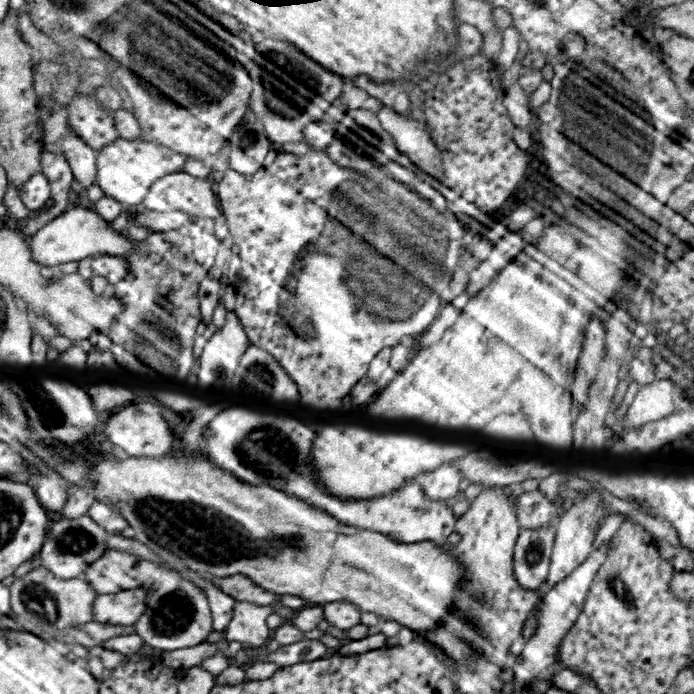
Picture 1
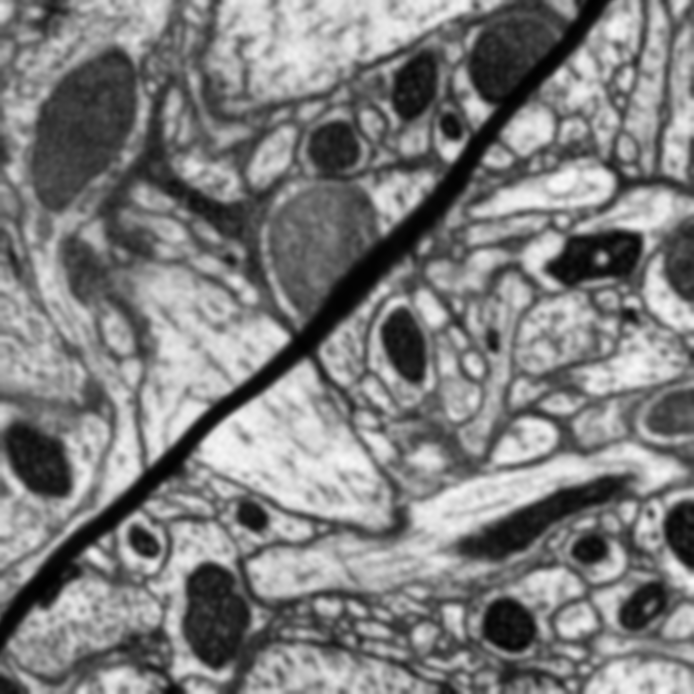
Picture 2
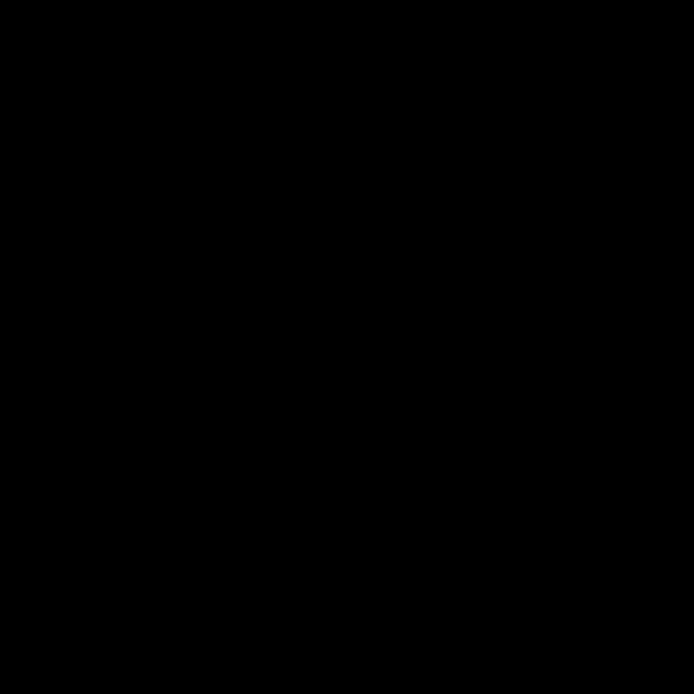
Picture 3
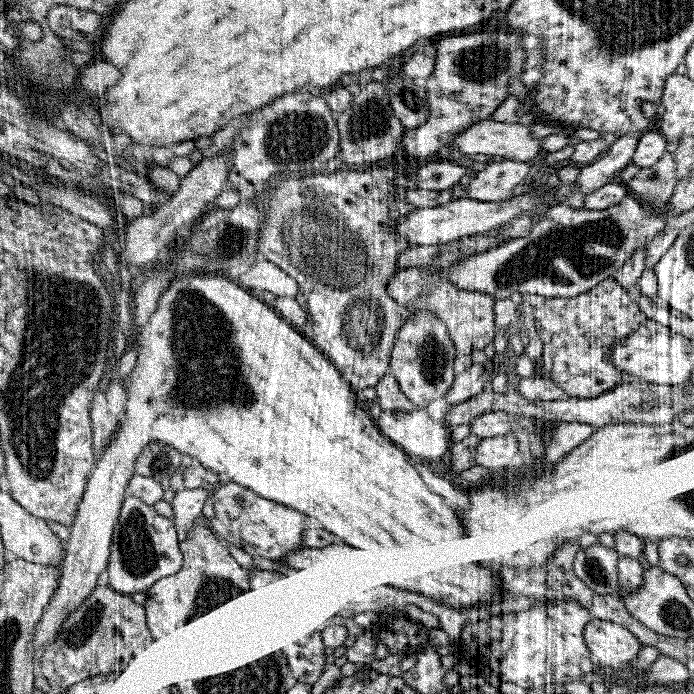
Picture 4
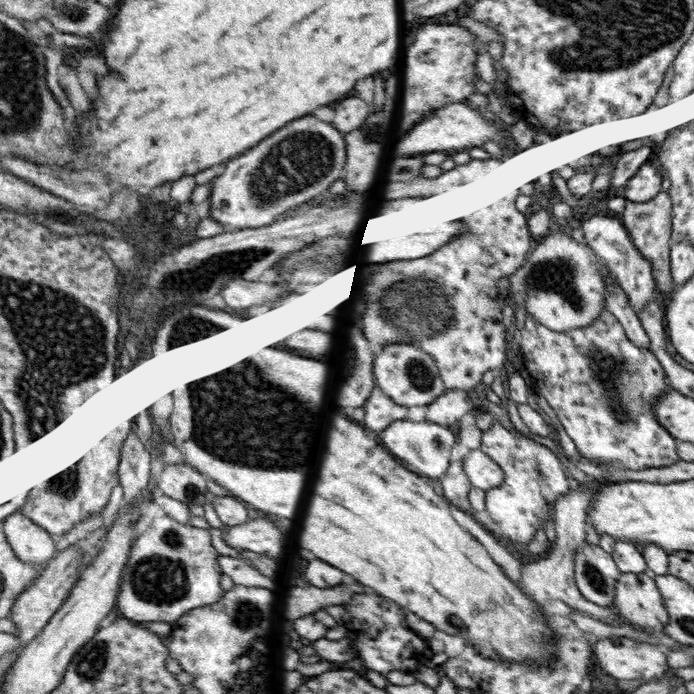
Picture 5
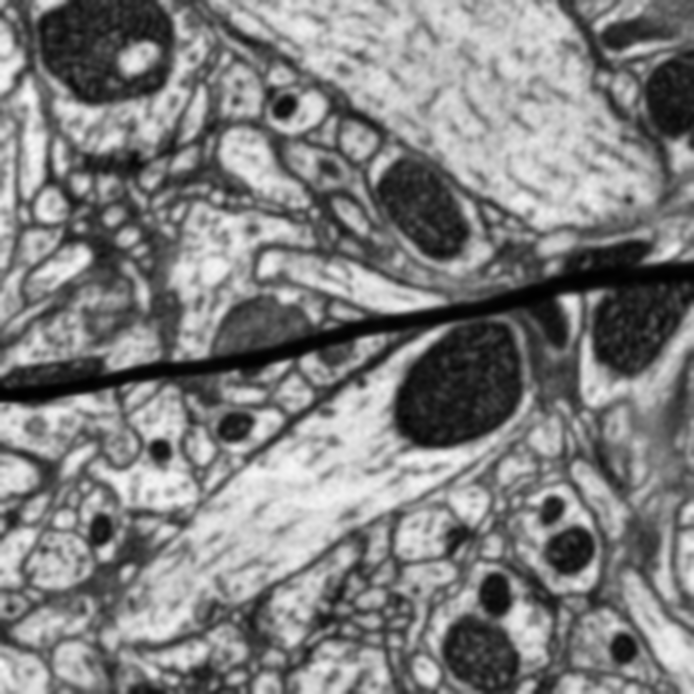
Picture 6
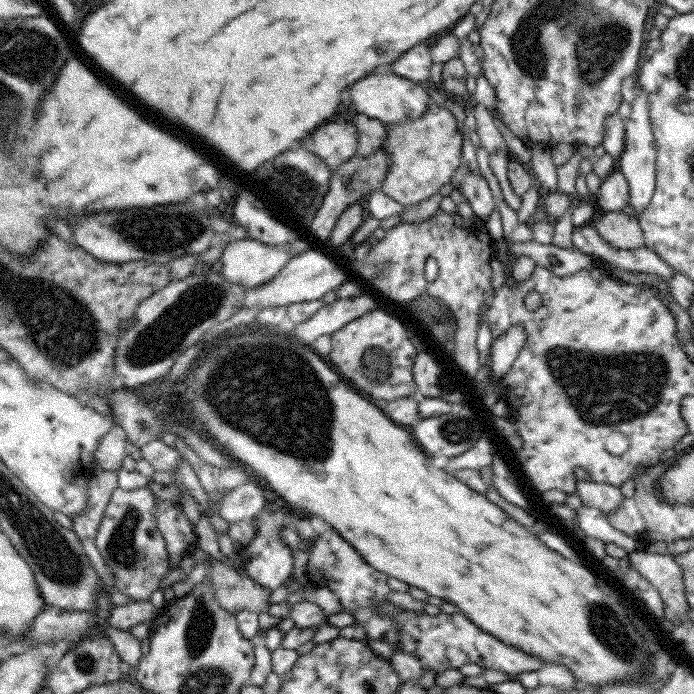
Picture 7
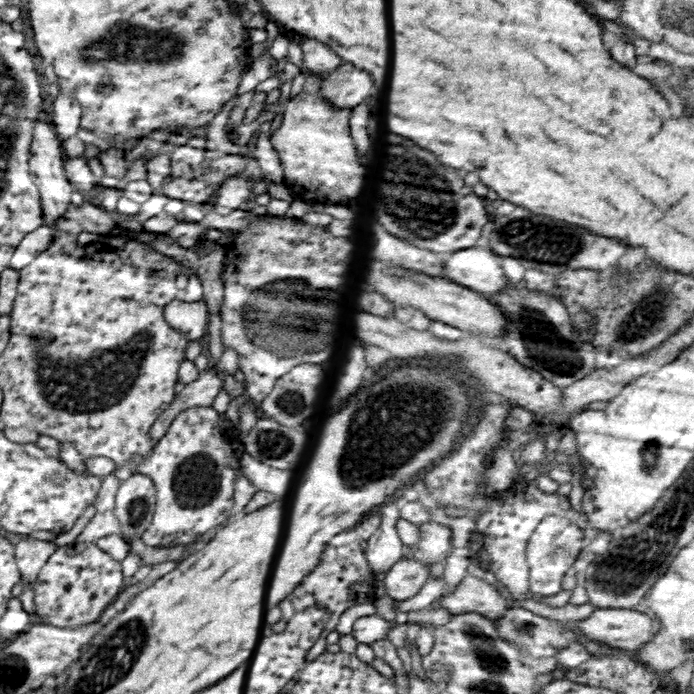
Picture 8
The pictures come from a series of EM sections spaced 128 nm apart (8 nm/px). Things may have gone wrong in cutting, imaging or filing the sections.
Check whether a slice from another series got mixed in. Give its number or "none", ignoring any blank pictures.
none

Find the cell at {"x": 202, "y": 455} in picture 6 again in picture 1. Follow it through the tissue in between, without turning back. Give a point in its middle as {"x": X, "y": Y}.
{"x": 143, "y": 431}

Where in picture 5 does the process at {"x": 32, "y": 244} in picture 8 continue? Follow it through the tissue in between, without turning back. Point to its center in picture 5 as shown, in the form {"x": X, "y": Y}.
{"x": 608, "y": 235}

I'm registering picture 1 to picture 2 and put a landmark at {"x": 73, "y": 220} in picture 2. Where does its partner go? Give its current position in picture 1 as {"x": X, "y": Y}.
{"x": 608, "y": 221}

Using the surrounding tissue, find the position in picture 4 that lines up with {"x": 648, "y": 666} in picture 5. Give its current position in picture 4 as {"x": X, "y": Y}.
{"x": 636, "y": 656}

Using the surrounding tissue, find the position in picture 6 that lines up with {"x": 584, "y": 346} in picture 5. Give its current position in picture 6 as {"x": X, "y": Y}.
{"x": 74, "y": 366}

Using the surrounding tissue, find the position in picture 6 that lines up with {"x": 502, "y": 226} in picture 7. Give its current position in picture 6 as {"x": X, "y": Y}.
{"x": 187, "y": 235}

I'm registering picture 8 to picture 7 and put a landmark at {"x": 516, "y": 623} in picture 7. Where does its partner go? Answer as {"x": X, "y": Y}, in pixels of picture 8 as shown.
{"x": 209, "y": 648}

